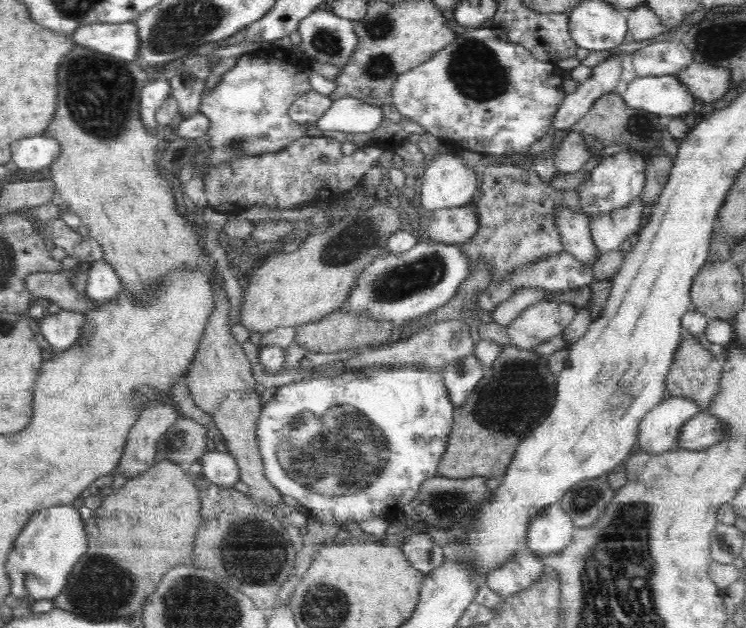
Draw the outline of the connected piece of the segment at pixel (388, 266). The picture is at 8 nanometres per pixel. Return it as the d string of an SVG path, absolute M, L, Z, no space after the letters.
M420 240L410 250L400 254L389 253L386 256L374 258L370 262L370 266L360 274L340 309L348 311L352 315L368 315L368 319L378 322L392 321L392 324L397 326L404 321L424 316L445 305L458 292L458 288L464 280L469 278L471 268L470 259L464 255L460 245Z

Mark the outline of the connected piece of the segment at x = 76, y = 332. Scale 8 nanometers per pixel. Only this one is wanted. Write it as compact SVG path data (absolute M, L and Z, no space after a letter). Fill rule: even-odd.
M62 309L56 314L45 315L43 319L34 323L34 326L52 348L60 352L80 342L84 324L86 317L83 313Z

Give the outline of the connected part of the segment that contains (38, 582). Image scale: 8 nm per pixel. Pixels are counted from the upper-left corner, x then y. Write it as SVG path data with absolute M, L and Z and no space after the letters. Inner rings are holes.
M52 506L32 514L22 534L14 540L14 550L5 564L11 593L26 604L58 596L66 586L72 569L87 554L90 540L87 526L74 506Z

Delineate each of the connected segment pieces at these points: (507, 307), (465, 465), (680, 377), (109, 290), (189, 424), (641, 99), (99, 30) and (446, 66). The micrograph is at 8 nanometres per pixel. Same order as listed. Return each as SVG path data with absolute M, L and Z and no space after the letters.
M524 288L501 302L491 313L495 322L502 326L510 324L525 308L544 299L543 288Z
M504 345L498 358L492 366L485 368L484 376L476 385L470 398L455 407L453 412L452 430L448 434L446 450L438 464L437 474L445 478L472 478L482 476L484 479L500 478L505 474L511 457L515 453L518 443L526 438L546 416L556 398L557 377L550 371L547 356L534 353L533 349L521 349L514 345Z
M685 332L678 344L678 350L674 352L674 362L670 366L669 375L666 376L666 389L669 390L671 396L689 398L706 411L720 388L721 368L720 362L702 344L701 338Z
M103 259L89 262L83 273L86 277L84 293L99 303L118 298L118 292L125 288L112 266Z
M181 416L157 440L156 462L171 460L176 464L190 465L211 448L206 427L195 420Z
M676 75L637 77L622 94L628 107L646 109L662 119L682 116L700 104Z
M135 21L124 24L95 23L80 26L70 35L80 46L124 60L137 60L140 53L139 31Z
M488 27L460 34L430 60L400 74L391 89L394 108L415 120L427 133L442 141L444 149L464 150L496 156L519 153L542 140L550 132L554 113L564 100L564 71L553 63L541 62L518 43L500 39Z

